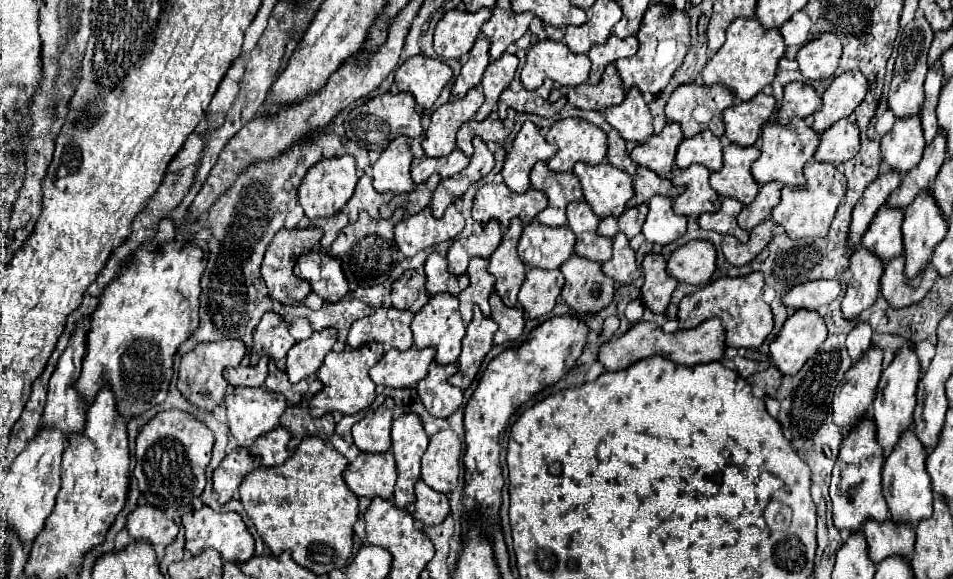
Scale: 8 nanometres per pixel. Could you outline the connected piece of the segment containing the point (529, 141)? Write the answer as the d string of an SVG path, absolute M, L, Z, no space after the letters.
M525 121L517 137L513 139L511 151L507 153L501 169L505 185L515 193L525 193L529 185L529 171L537 161L549 161L557 153L557 147L547 143L539 133L537 125Z

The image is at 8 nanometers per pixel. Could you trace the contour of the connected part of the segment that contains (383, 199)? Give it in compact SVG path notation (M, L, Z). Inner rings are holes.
M363 175L357 183L357 189L353 193L353 197L349 199L349 203L345 205L347 207L347 215L349 215L349 221L357 221L357 213L361 209L365 209L369 215L373 217L379 217L379 207L389 203L393 197L393 193L379 193L373 189L371 185L371 177L369 175Z

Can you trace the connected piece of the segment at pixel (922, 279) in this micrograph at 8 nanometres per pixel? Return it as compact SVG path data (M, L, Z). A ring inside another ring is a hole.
M897 257L885 265L885 273L881 277L881 295L893 309L921 303L921 299L929 293L937 279L937 271L933 271L933 265L929 265L927 271L923 271L917 279L905 279L903 267L905 259Z

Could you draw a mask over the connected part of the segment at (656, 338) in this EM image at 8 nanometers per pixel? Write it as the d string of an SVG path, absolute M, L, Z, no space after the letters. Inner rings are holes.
M709 319L701 325L697 325L695 329L687 329L687 331L679 329L675 333L663 333L657 323L639 321L621 337L617 337L609 343L603 343L599 347L597 361L605 367L605 371L625 369L625 367L629 367L641 359L653 357L653 355L661 355L679 365L697 365L697 363L705 363L705 361L721 361L723 351L725 351L725 331L723 331L723 325L719 319Z

